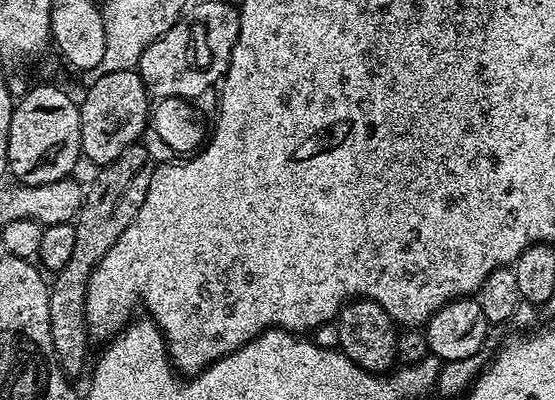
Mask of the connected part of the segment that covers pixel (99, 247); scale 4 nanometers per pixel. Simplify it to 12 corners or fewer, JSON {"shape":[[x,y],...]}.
{"shape":[[142,143],[96,171],[73,253],[50,283],[50,335],[69,378],[87,360],[88,276],[136,218]]}

